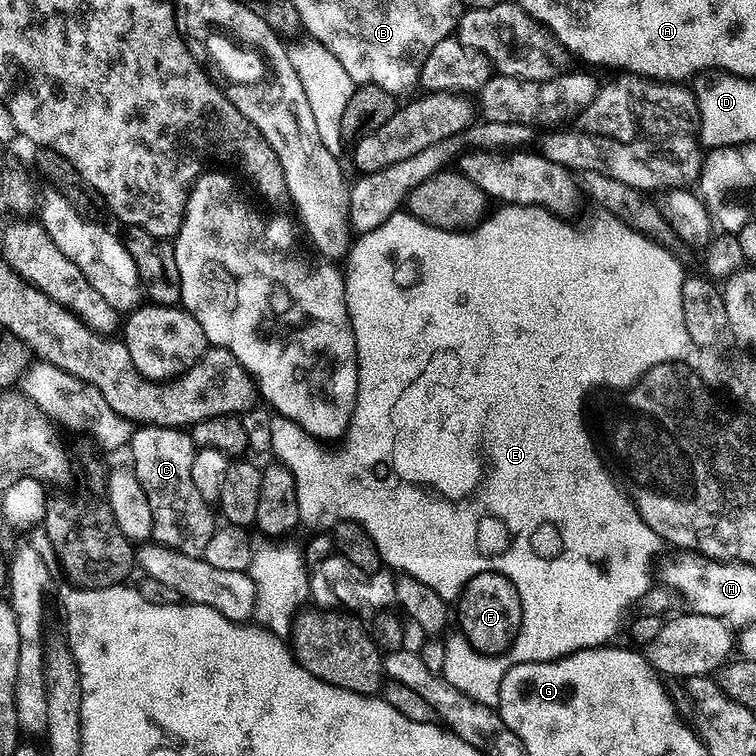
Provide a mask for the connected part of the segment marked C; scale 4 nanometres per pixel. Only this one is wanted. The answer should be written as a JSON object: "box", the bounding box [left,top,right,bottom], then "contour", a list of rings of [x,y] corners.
{"box":[130,426,217,556],"contour":[[[140,426],[133,431],[130,445],[134,454],[134,470],[138,474],[138,482],[146,490],[146,498],[150,498],[150,514],[152,515],[152,540],[166,548],[173,548],[182,554],[196,556],[201,553],[208,541],[211,527],[217,517],[213,505],[207,504],[198,494],[194,486],[194,478],[190,474],[190,466],[194,466],[197,447],[192,443],[192,437],[187,431],[179,428],[158,428],[155,426]]]}

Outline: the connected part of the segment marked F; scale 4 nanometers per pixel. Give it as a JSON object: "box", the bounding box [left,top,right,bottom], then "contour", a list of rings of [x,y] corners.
{"box":[458,572,522,655],"contour":[[[480,572],[461,590],[458,597],[460,604],[459,631],[477,648],[481,654],[495,655],[507,652],[508,647],[520,629],[522,606],[520,595],[512,580],[500,572]]]}

